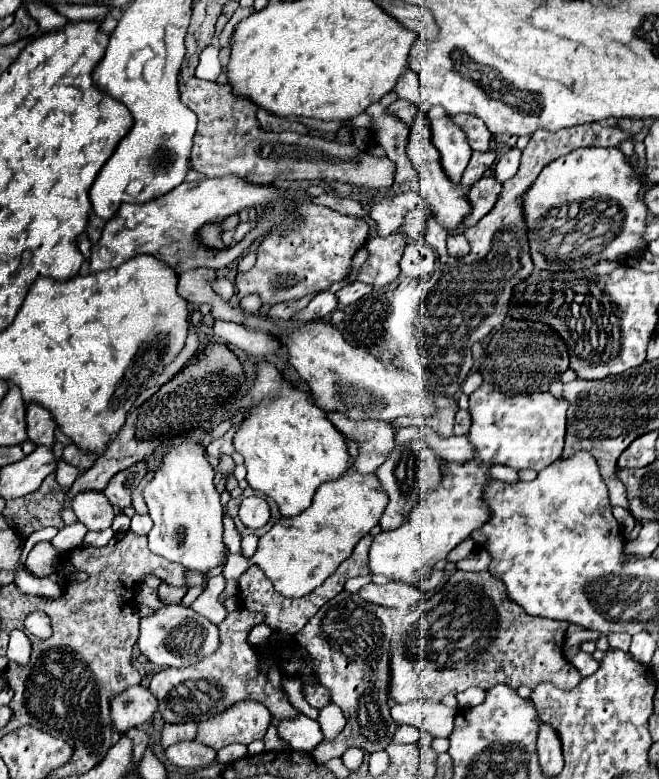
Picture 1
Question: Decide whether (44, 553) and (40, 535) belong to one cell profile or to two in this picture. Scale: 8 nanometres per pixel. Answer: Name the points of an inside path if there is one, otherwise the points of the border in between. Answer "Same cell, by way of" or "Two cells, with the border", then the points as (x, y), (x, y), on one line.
Two cells, with the border (25, 565), (27, 558), (29, 556), (29, 552), (31, 552), (35, 544), (38, 544), (39, 542), (51, 542)

